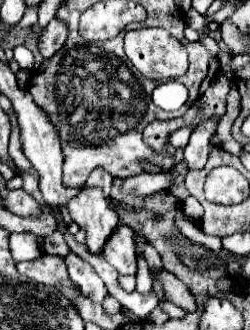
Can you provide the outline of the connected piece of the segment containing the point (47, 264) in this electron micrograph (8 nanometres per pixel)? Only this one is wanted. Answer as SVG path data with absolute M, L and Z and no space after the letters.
M43 253L35 261L17 263L17 269L21 275L29 277L31 281L37 281L43 285L55 285L55 287L59 287L59 291L63 295L67 295L69 299L73 297L73 285L67 275L67 267L65 267L63 257L53 257L53 255Z

